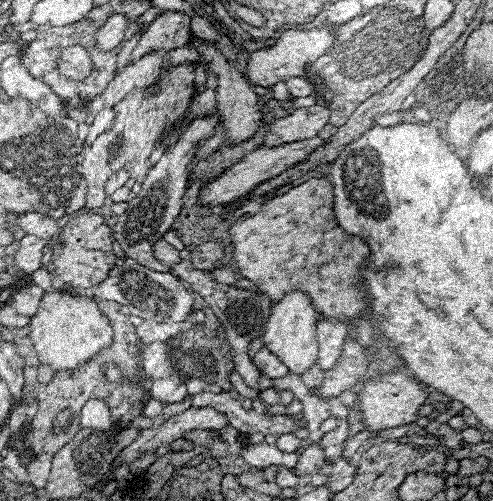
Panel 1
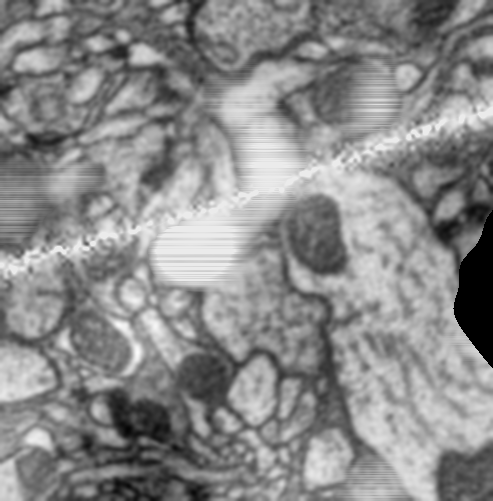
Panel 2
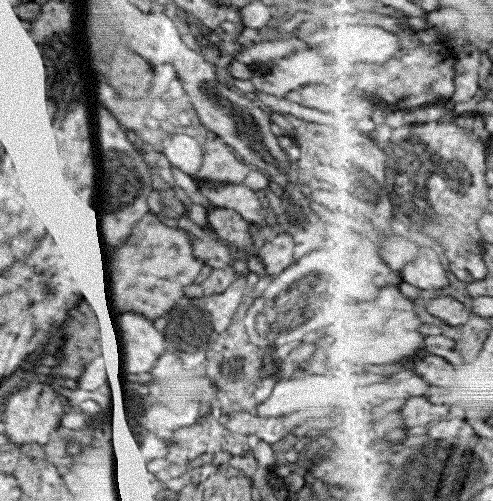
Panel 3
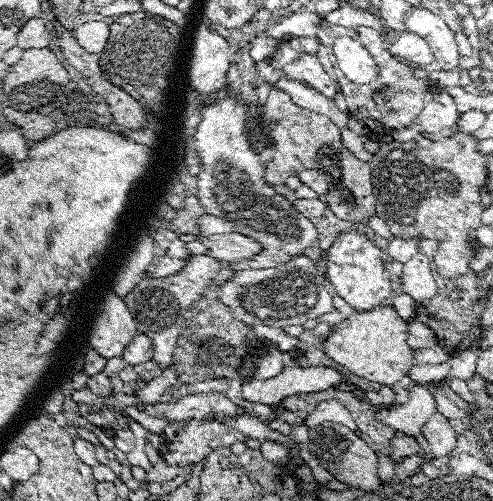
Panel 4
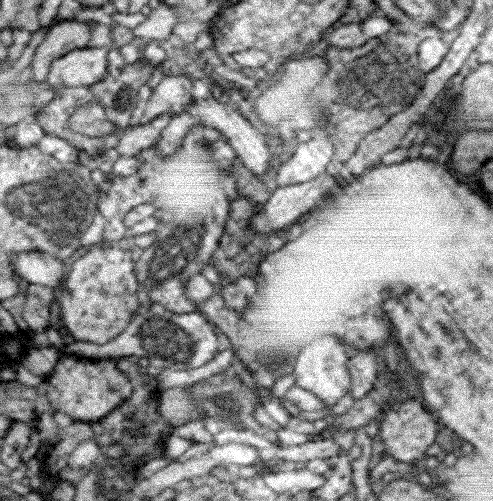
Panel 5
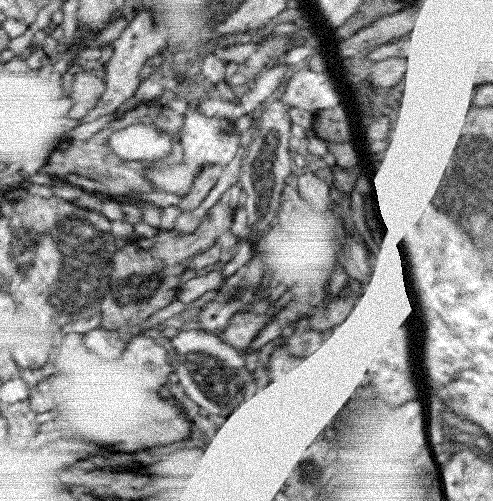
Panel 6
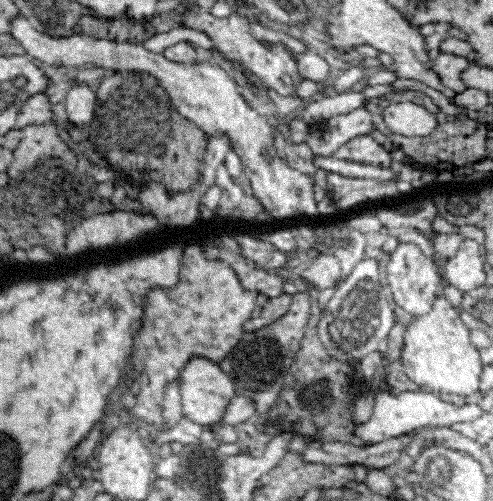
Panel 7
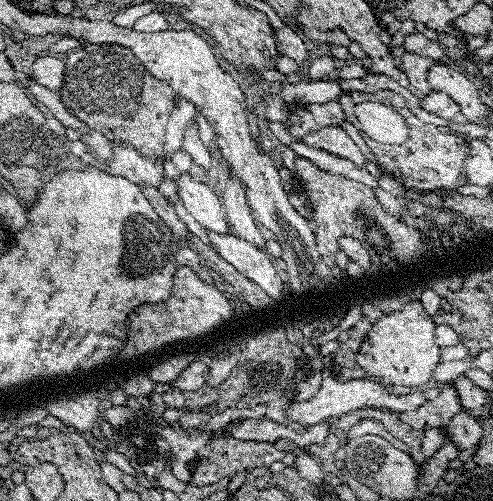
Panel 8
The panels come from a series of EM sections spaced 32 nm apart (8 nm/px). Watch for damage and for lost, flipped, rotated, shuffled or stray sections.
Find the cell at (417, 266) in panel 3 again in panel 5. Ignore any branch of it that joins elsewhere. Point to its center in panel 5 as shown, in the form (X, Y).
(38, 299)

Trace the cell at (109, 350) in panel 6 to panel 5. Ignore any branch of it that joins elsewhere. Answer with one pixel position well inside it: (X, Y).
(38, 268)

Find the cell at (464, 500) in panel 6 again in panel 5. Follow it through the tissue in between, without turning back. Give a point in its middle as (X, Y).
(407, 430)

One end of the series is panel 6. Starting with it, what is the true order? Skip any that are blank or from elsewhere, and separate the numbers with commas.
6, 3, 7, 8, 4, 2, 1, 5

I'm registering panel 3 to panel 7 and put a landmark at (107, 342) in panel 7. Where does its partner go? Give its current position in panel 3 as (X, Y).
(36, 317)

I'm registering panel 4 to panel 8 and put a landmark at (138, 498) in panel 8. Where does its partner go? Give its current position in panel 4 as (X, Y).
(110, 473)

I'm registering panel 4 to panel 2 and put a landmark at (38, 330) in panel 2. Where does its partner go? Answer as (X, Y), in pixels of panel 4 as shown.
(354, 297)

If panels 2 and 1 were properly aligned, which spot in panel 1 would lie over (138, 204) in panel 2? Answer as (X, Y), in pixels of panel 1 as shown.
(146, 171)

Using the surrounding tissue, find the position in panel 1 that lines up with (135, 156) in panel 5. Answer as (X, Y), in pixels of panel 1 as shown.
(118, 104)

